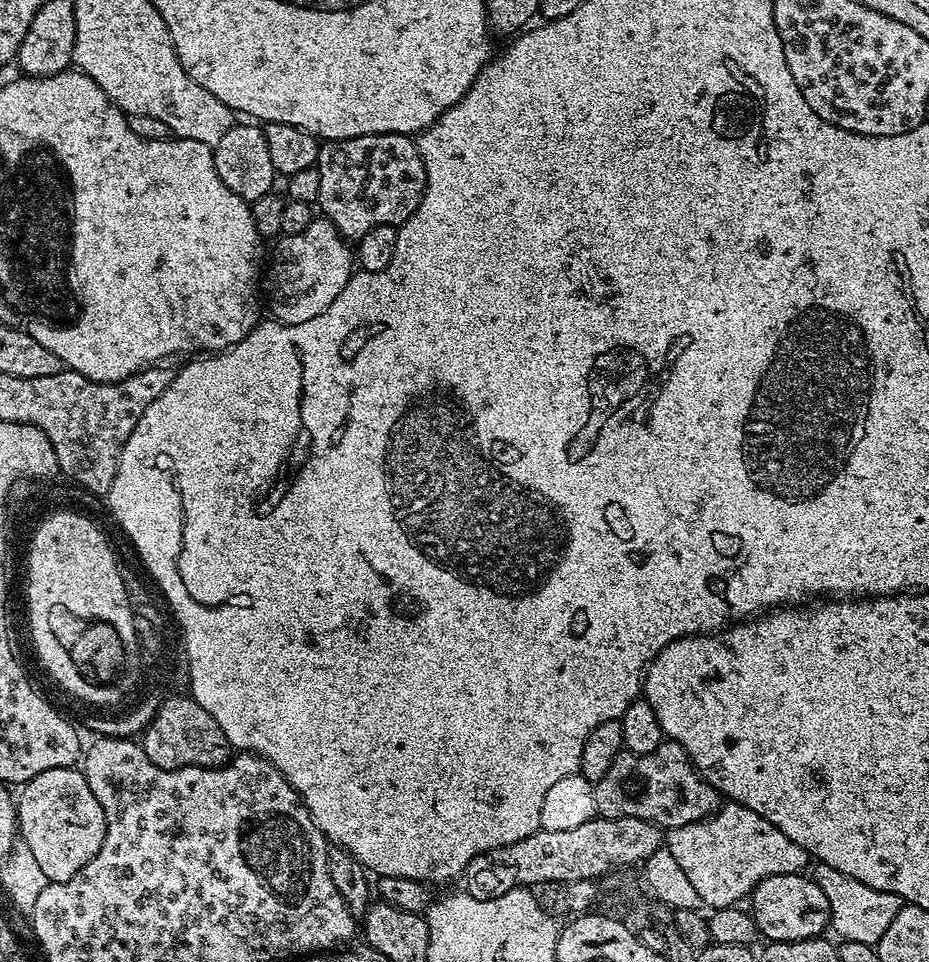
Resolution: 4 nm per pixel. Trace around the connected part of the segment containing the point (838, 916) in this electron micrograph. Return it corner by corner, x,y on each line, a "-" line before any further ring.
817,863
815,867
814,878
818,886
822,886
822,894
826,894
826,902
829,903
831,931
836,931
841,941
866,942
874,946
898,915
902,907
900,896
886,890
874,890
874,886
866,886
866,882
858,882
858,878
850,878
850,874
842,874
842,870
834,870
834,866

